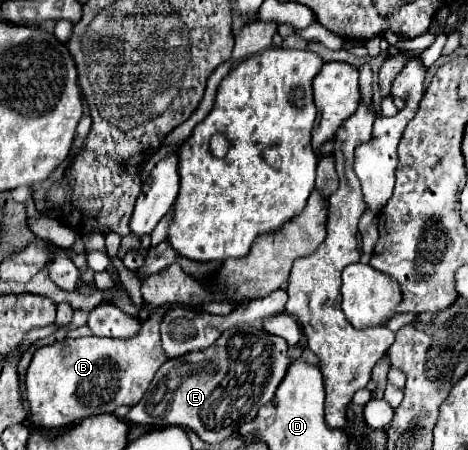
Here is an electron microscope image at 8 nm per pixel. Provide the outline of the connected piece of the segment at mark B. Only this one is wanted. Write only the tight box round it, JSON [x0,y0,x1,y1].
[26,307,168,429]

